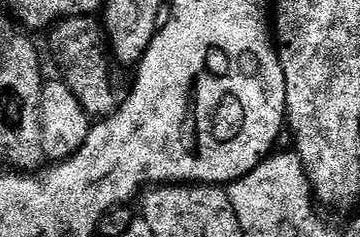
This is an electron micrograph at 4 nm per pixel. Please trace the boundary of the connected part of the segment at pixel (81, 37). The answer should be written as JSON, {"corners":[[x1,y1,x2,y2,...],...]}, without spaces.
{"corners":[[91,17,64,19,63,22,55,24,50,35,51,51,55,54,55,63,59,66,60,73,63,74,60,75,62,82,75,94,79,104,92,117,113,114,120,105,121,95,115,92,115,87,111,84,109,47,100,24]]}

